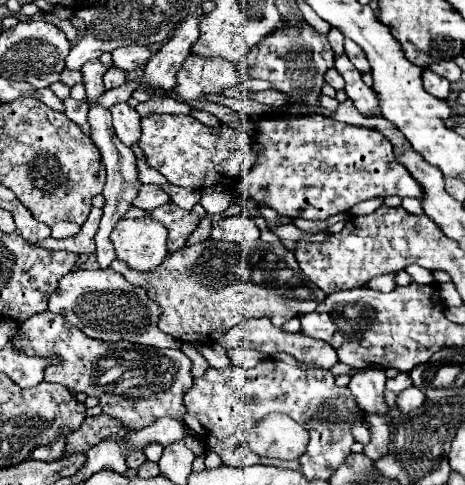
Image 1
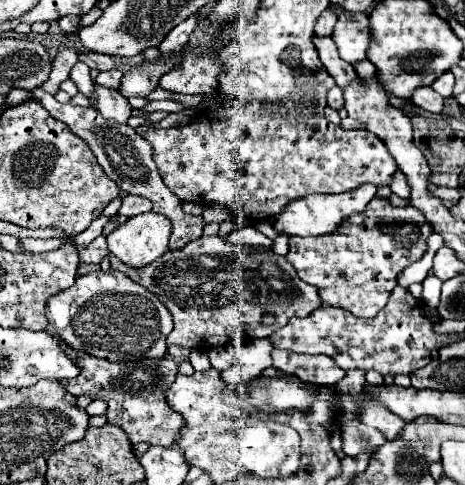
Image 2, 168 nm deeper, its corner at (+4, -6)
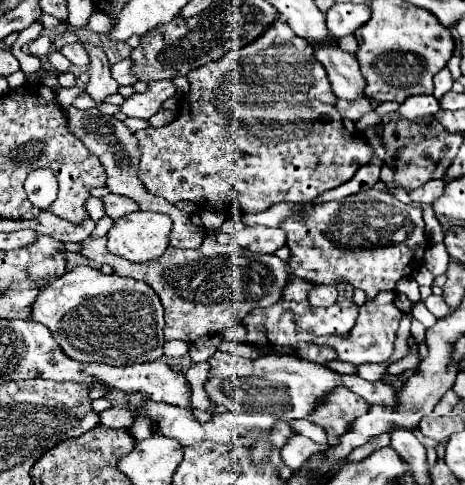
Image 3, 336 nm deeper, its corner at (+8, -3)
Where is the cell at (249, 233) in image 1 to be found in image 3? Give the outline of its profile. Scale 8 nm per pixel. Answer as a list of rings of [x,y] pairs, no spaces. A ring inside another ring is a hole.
[[[246,227],[232,239],[254,253],[274,253],[286,245],[286,235],[280,227]]]

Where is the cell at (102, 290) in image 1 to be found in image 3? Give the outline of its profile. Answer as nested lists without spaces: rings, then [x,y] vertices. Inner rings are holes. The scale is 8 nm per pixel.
[[[74,267],[60,279],[48,283],[44,291],[40,291],[36,303],[32,303],[32,321],[46,325],[56,343],[62,347],[64,355],[76,361],[108,363],[124,367],[128,363],[146,363],[162,357],[164,309],[158,295],[144,281],[120,277],[116,273],[104,275],[100,269],[94,267]]]

